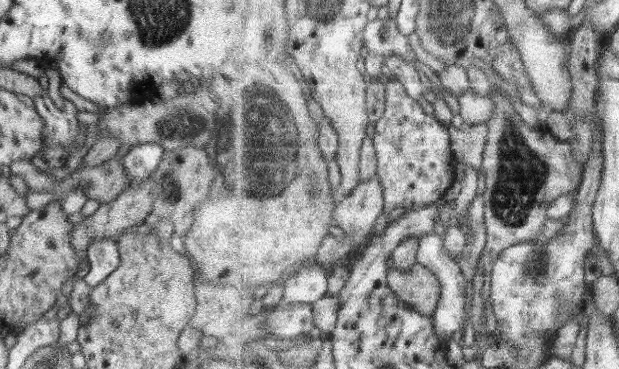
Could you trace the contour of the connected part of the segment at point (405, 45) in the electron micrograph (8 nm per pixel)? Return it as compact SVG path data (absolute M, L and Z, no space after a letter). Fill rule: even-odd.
M395 18L375 19L366 29L366 46L370 52L384 55L402 55L411 63L416 58L416 52L412 50L410 36L404 34L400 29L399 22Z

